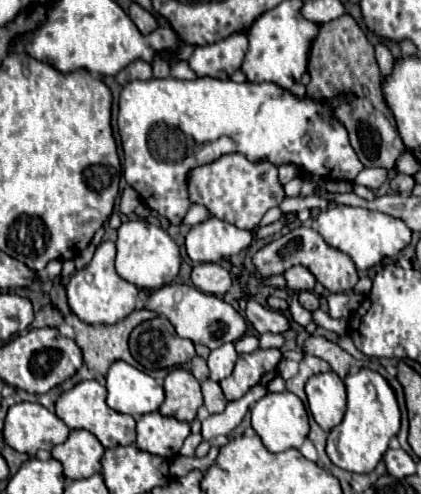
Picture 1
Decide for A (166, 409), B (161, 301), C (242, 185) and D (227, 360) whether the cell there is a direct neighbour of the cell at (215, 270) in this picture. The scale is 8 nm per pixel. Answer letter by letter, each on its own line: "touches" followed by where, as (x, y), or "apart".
A: apart
B: touches (206, 292)
C: apart
D: apart

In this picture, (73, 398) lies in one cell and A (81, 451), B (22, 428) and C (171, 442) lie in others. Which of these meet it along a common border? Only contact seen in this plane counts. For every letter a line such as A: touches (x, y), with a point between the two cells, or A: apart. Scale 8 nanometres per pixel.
A: touches (91, 434)
B: touches (62, 420)
C: touches (135, 431)

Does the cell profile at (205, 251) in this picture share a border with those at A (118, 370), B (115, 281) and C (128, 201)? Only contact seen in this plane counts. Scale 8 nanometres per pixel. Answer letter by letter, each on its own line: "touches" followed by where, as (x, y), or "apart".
A: apart
B: apart
C: apart

